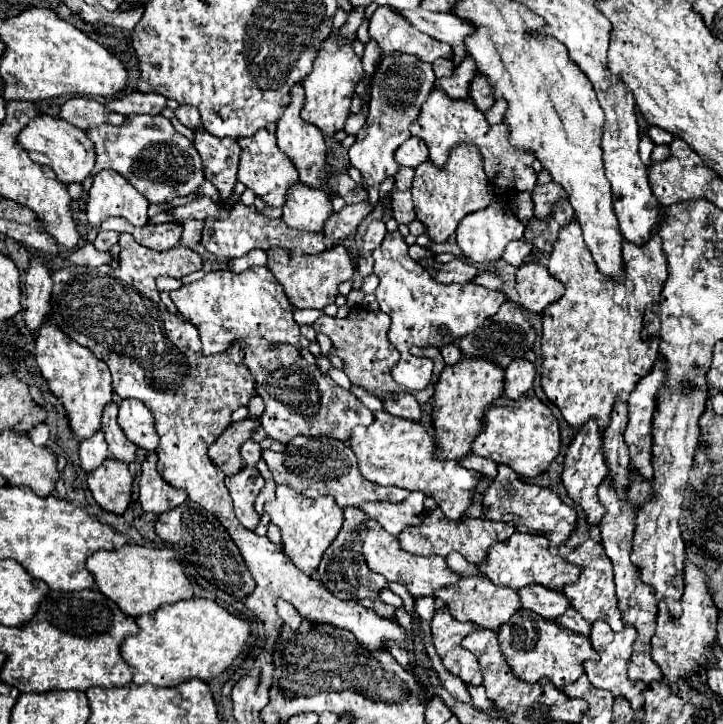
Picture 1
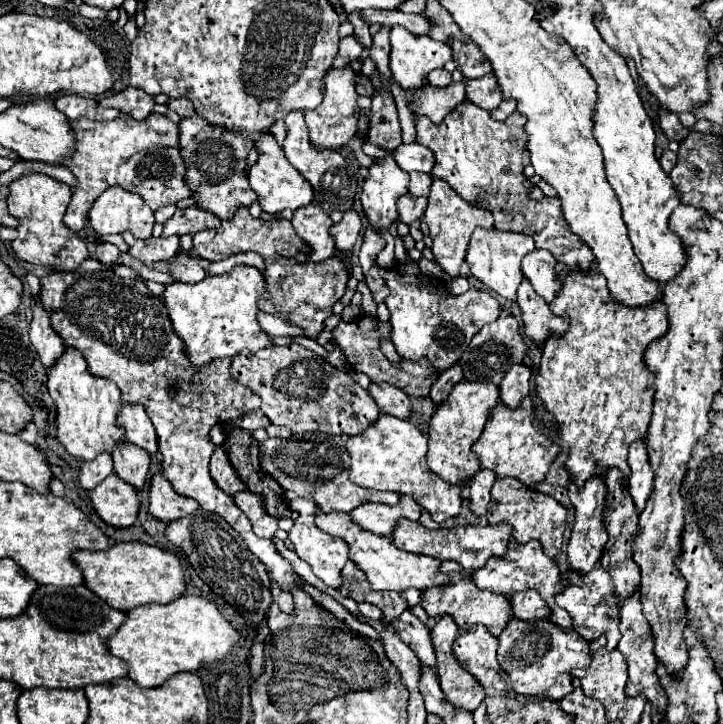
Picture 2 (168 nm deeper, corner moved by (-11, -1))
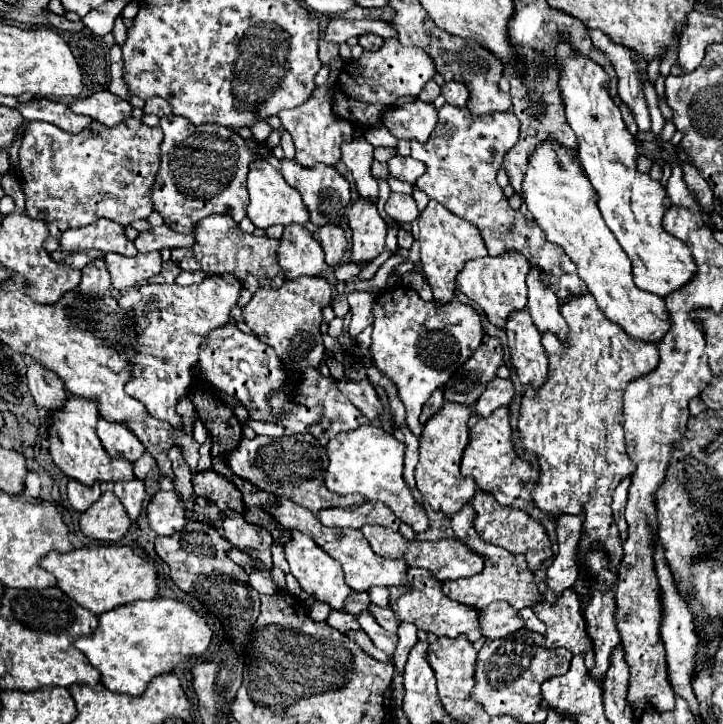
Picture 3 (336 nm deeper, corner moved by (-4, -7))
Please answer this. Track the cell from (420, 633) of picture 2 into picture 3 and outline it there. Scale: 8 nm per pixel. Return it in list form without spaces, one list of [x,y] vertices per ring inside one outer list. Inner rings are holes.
[[[389,607],[377,609],[377,611],[375,611],[375,619],[377,619],[377,623],[379,623],[383,629],[389,629],[389,631],[393,631],[393,633],[395,633],[395,629],[399,627],[399,621],[397,621],[395,613],[393,613]]]

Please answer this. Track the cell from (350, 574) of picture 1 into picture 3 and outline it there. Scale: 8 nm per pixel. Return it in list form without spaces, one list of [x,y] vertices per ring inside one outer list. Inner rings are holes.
[[[351,593],[349,599],[345,601],[345,607],[349,613],[359,613],[359,611],[367,611],[369,609],[369,595],[367,593]]]

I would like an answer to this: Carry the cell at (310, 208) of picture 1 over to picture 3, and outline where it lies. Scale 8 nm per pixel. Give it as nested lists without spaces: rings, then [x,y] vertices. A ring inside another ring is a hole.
[[[287,225],[281,237],[281,247],[277,249],[277,263],[283,269],[287,281],[303,277],[303,275],[319,275],[325,265],[323,249],[303,225]]]

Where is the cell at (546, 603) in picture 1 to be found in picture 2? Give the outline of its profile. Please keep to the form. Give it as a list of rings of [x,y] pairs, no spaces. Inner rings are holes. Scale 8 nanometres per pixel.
[[[520,591],[512,595],[512,607],[514,617],[518,619],[548,619],[552,615],[552,609],[540,595],[536,595],[536,591]]]

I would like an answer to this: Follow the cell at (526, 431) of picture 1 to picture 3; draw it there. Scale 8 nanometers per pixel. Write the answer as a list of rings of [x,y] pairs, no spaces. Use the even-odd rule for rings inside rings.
[[[507,407],[495,409],[489,417],[479,417],[473,413],[467,421],[467,427],[469,427],[469,443],[463,451],[461,475],[473,477],[477,487],[485,493],[491,493],[499,501],[499,505],[503,507],[511,505],[513,499],[519,497],[523,485],[529,481],[533,471],[531,465],[521,461],[519,455],[513,451]]]

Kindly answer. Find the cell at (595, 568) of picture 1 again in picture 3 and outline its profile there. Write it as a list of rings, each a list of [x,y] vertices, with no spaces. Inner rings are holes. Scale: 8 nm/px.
[[[573,589],[561,593],[559,599],[543,599],[533,607],[535,615],[545,623],[545,647],[557,649],[565,647],[573,655],[585,657],[585,667],[591,669],[593,661],[593,641],[587,635],[585,617],[581,615],[581,601]]]

